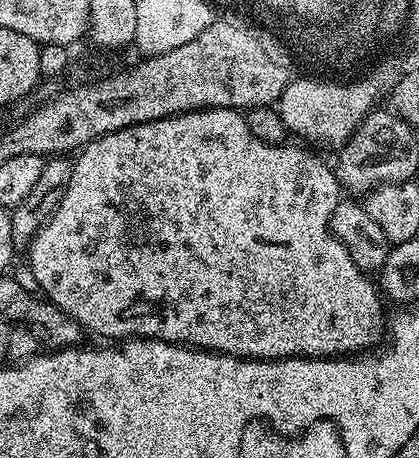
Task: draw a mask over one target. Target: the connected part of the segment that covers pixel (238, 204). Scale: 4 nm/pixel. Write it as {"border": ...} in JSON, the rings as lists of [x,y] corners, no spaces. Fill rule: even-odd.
{"border":[[[197,109],[194,113],[181,113],[178,117],[165,117],[109,133],[86,146],[77,157],[78,161],[73,162],[72,183],[68,183],[68,191],[52,219],[35,235],[28,256],[30,273],[43,289],[45,300],[60,307],[83,330],[91,329],[102,337],[118,337],[114,339],[171,341],[173,345],[256,361],[281,361],[288,357],[333,359],[362,355],[369,345],[383,344],[382,328],[388,325],[388,317],[386,321],[382,314],[383,298],[375,282],[373,285],[370,282],[373,280],[352,263],[352,255],[348,255],[330,230],[332,211],[336,211],[340,200],[340,186],[333,168],[326,166],[316,154],[297,149],[293,143],[260,143],[248,131],[245,116],[237,109]]]}

